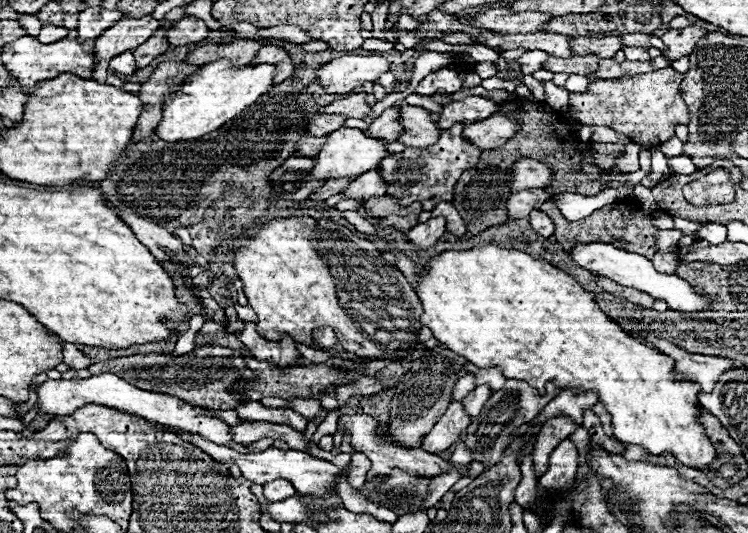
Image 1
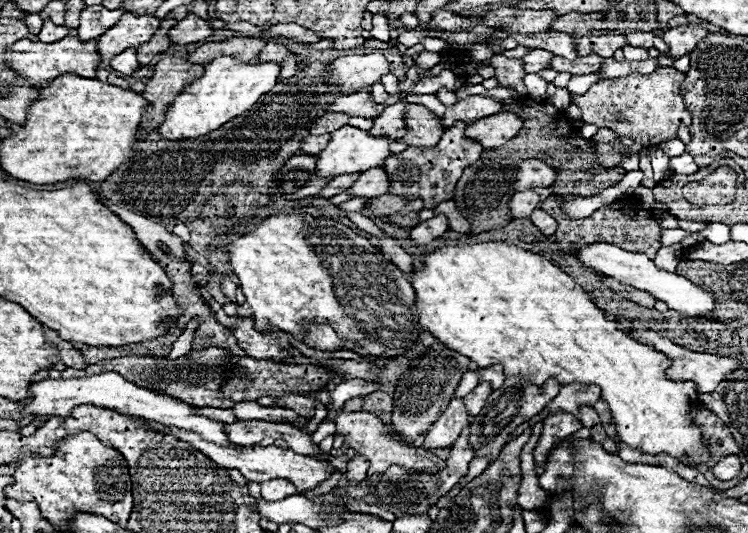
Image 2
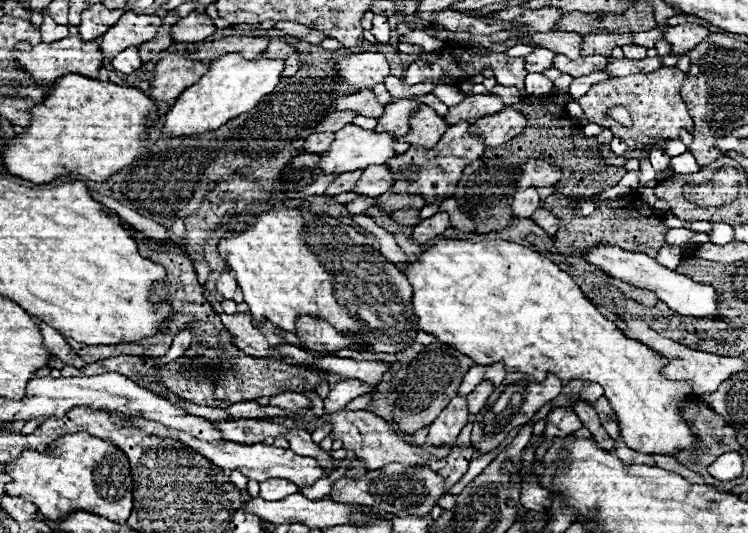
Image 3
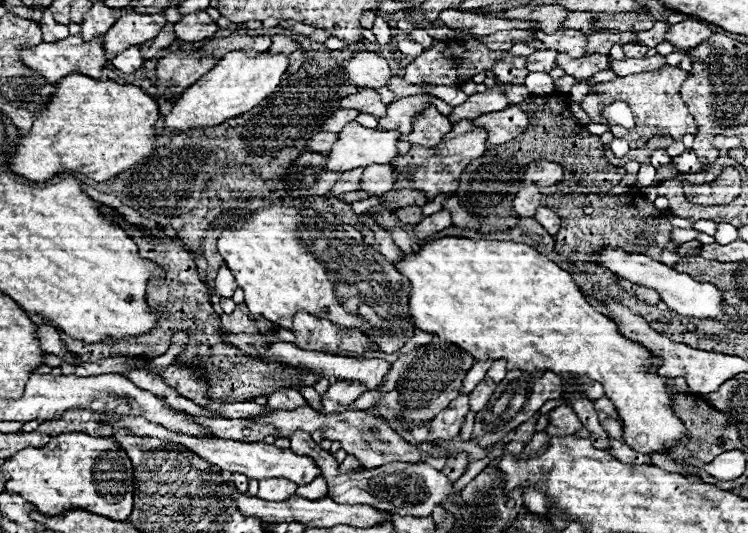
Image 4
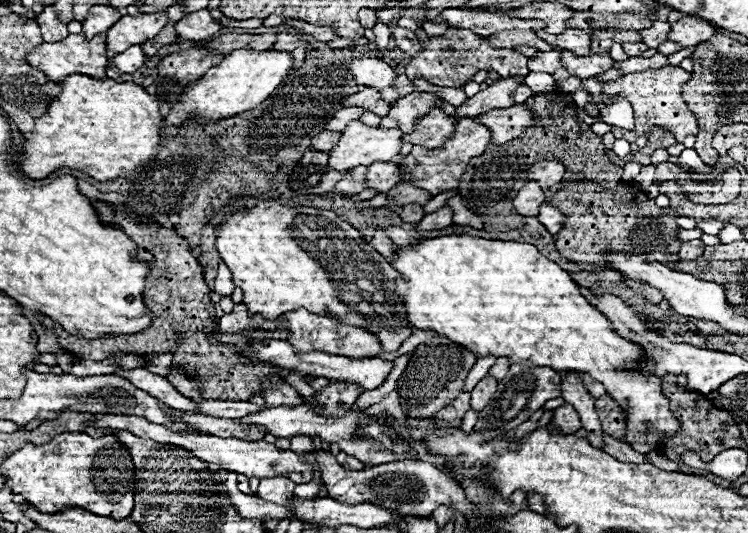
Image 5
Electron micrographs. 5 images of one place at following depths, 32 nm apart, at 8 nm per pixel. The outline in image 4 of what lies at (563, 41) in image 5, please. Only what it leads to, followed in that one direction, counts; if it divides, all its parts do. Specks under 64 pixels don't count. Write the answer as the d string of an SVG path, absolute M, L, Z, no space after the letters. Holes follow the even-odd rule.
M560 30L554 34L544 34L544 32L534 32L534 38L540 40L546 48L556 50L556 52L564 52L572 58L580 58L584 56L584 48L586 48L586 34L578 32L578 30Z

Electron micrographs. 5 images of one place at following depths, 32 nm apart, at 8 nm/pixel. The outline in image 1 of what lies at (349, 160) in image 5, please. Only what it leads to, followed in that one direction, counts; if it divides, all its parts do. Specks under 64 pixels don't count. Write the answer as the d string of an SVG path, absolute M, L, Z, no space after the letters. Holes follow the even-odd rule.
M338 128L328 134L328 140L324 142L322 150L316 154L310 176L312 176L312 180L358 178L360 174L376 168L384 156L388 156L388 152L380 140L364 136L364 132L358 128Z

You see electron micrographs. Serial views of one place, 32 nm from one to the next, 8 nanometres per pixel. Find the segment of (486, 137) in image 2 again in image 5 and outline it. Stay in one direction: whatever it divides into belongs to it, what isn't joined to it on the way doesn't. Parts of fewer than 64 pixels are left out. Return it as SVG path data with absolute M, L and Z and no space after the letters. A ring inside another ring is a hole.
M514 104L510 108L490 110L478 116L478 124L490 128L490 142L492 144L506 144L518 138L524 128L534 126L534 114L524 108L524 104Z

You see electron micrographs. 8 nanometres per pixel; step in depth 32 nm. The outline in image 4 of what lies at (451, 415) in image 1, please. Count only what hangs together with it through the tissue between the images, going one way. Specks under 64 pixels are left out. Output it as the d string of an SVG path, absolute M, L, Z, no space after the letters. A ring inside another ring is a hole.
M460 394L454 398L448 408L444 408L432 422L430 422L430 434L426 442L436 442L436 440L450 440L456 436L466 420L468 414L468 394Z

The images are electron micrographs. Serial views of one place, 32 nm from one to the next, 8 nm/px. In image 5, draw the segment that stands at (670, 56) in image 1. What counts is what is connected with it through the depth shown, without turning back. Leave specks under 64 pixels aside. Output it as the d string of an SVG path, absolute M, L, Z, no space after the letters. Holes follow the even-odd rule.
M686 14L682 20L672 24L672 30L668 32L668 40L680 44L682 48L688 48L688 46L698 46L704 40L710 40L712 34L714 34L714 28L710 22L698 16Z

